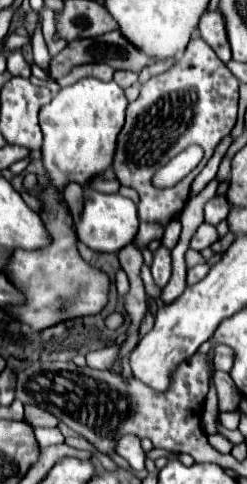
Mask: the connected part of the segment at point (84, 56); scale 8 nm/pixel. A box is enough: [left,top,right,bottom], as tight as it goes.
[51,30,153,80]

